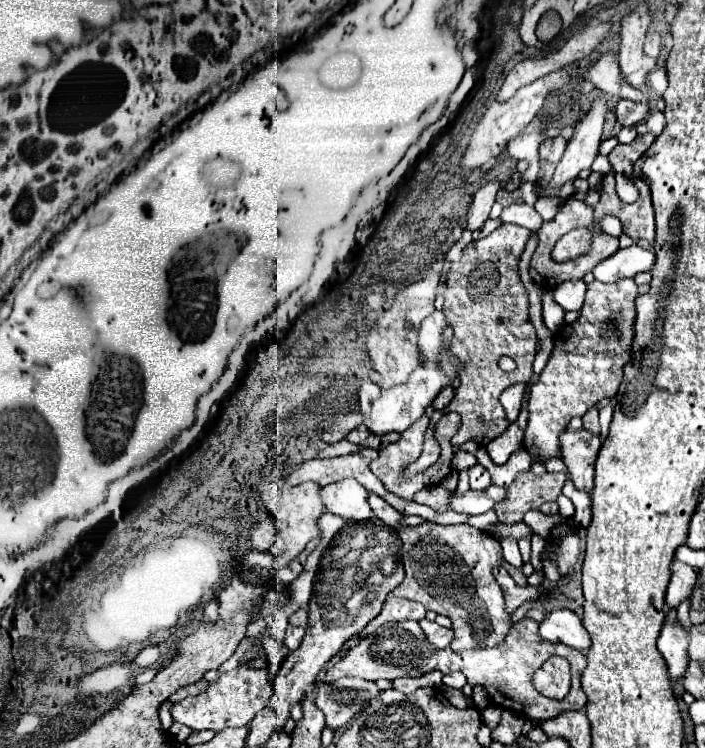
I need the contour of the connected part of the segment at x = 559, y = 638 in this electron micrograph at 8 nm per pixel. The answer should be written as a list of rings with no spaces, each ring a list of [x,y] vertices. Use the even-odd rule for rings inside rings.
[[[567,608],[549,612],[539,624],[539,636],[547,642],[561,642],[577,650],[587,650],[591,646],[589,632],[581,624],[579,616]]]

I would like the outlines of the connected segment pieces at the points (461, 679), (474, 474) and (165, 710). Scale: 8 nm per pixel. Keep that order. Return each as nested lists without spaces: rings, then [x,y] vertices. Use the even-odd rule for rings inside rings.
[[[455,672],[455,674],[447,674],[447,676],[443,676],[443,684],[461,690],[465,684],[467,684],[467,680],[465,680],[465,676],[463,676],[461,672]]]
[[[473,466],[469,468],[469,486],[473,490],[483,490],[491,484],[491,478],[489,478],[489,472],[483,468],[483,466]]]
[[[165,701],[159,709],[159,717],[161,720],[161,726],[163,730],[167,730],[167,732],[169,731],[170,727],[173,725],[173,722],[174,722],[170,714],[170,708],[172,706],[173,706],[172,702]]]

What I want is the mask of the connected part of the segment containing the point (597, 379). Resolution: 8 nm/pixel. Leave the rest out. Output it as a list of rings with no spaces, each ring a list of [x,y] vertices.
[[[633,278],[619,280],[615,284],[603,284],[593,280],[587,286],[585,304],[581,308],[581,316],[573,324],[565,324],[555,332],[555,348],[545,370],[539,376],[539,382],[531,388],[529,394],[529,424],[525,430],[523,448],[531,454],[531,464],[545,464],[551,458],[561,458],[559,450],[559,436],[565,432],[567,424],[575,416],[583,416],[591,406],[605,398],[615,398],[619,384],[623,382],[623,366],[631,362],[631,344],[635,338],[635,298],[637,298],[637,284]]]

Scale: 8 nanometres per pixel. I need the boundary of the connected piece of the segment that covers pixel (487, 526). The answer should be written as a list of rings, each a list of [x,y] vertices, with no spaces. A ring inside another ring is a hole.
[[[489,510],[489,512],[485,512],[485,514],[481,514],[481,516],[469,516],[469,520],[467,520],[471,526],[479,526],[479,530],[487,530],[487,532],[491,532],[491,528],[493,528],[493,524],[497,522],[497,516],[495,516],[495,512],[493,510]]]

